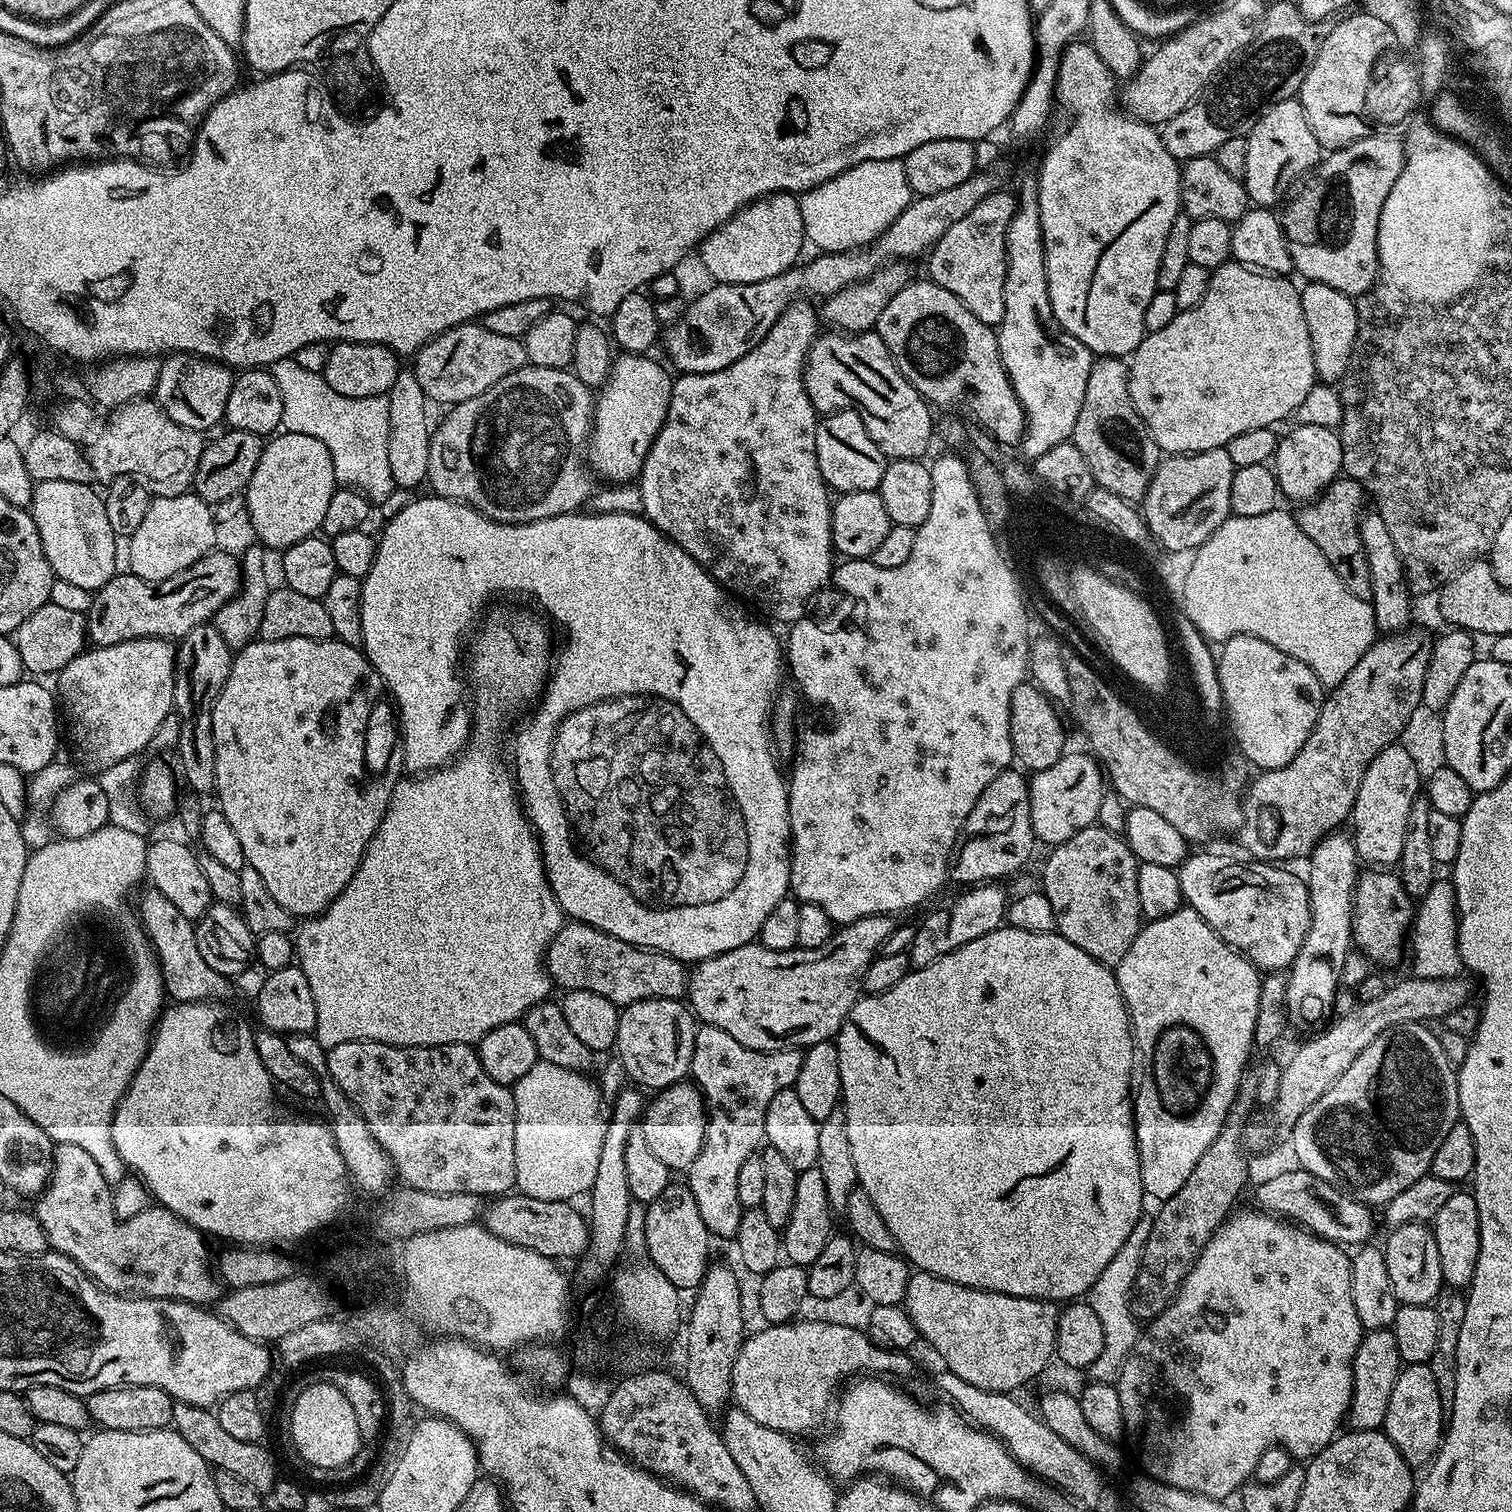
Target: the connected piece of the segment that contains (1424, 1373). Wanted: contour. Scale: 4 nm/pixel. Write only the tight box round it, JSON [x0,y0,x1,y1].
[1382,1363,1446,1465]

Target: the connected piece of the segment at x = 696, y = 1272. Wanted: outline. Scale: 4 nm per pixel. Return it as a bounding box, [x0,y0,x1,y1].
[644,1182,710,1290]

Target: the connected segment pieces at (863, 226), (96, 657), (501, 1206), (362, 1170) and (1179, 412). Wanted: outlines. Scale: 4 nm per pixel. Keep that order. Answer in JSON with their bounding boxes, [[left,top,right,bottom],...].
[[799,159,914,253],[56,638,176,772],[482,1194,588,1262],[286,1033,396,1194],[1128,262,1318,454]]

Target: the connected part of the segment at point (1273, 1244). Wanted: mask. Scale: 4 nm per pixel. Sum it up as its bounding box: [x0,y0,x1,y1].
[1115,1211,1362,1500]

